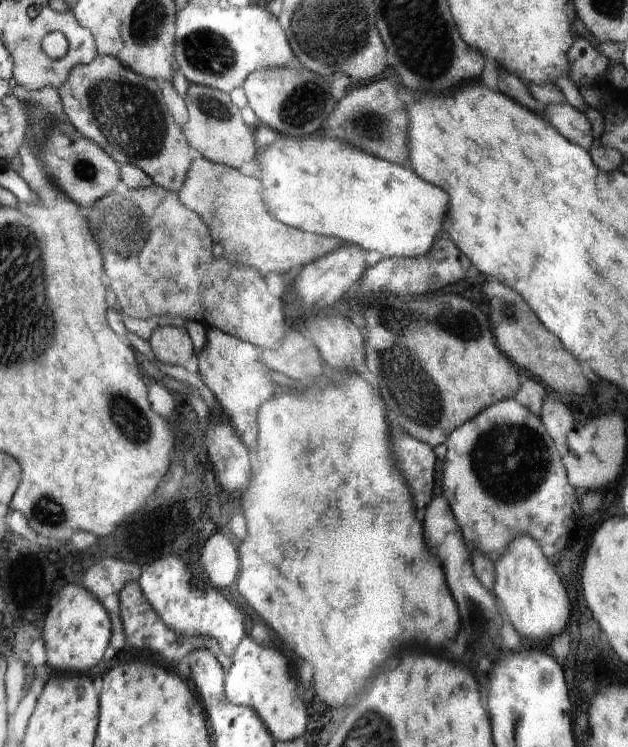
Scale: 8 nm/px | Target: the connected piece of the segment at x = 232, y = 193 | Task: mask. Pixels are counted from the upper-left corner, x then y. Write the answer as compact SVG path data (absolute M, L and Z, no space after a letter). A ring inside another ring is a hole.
M196 156L178 194L182 204L196 212L204 221L214 244L222 244L224 256L228 260L232 256L240 264L250 264L264 278L270 272L286 274L292 266L302 268L308 262L322 258L342 246L338 238L308 234L276 220L262 196L262 186L263 182L258 175L243 175L238 169ZM218 238L224 242L216 242Z

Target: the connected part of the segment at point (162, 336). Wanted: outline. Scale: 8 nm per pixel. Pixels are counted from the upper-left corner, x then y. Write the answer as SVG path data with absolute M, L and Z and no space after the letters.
M156 327L149 340L156 358L163 363L182 366L188 371L196 367L197 355L188 331L181 327Z

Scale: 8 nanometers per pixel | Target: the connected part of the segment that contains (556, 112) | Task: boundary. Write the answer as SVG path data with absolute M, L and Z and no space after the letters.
M568 102L550 103L544 107L545 119L550 121L562 136L566 136L570 142L582 146L584 150L589 151L593 147L592 129L585 113Z

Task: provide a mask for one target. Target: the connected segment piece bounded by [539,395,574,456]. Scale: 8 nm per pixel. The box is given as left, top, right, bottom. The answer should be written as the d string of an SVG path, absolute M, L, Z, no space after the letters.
M546 395L539 417L552 437L558 452L562 456L566 456L568 454L566 436L574 430L573 416L570 410L562 402Z

